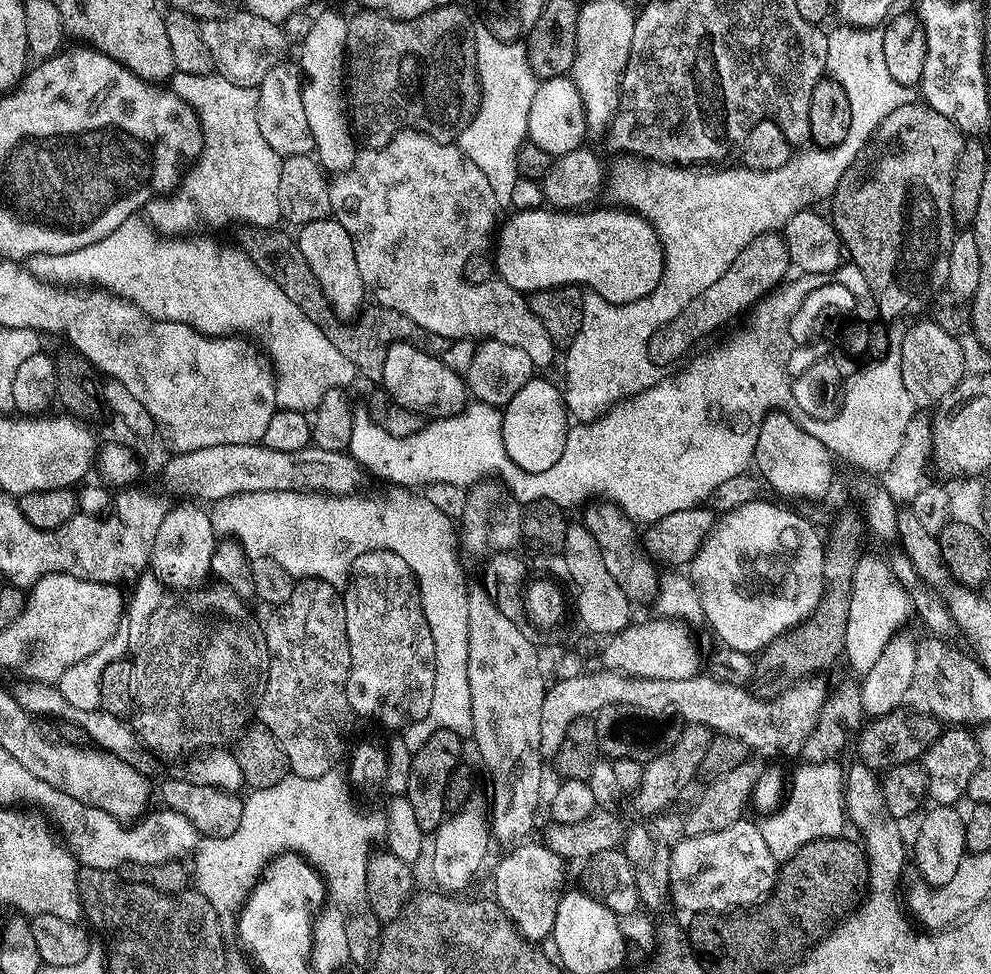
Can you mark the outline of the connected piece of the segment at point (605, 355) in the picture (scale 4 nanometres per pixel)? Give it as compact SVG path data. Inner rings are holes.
M848 132L846 138L842 138L842 142L837 148L830 148L819 153L820 160L807 160L800 154L793 154L786 162L786 166L778 166L778 170L770 170L769 172L759 172L753 168L745 168L737 166L737 168L724 168L721 172L692 172L696 170L685 170L680 166L670 164L659 164L657 160L646 160L631 154L621 155L606 172L606 190L608 186L608 196L613 200L613 205L619 206L621 209L635 213L642 219L648 221L648 225L656 232L656 237L660 240L660 246L664 250L664 269L662 270L662 278L658 282L658 286L654 286L654 290L646 298L638 298L629 304L611 304L601 298L597 292L585 291L583 293L584 301L582 302L582 322L578 334L567 345L564 356L564 384L562 383L562 395L564 397L564 406L568 410L569 417L575 418L580 422L596 420L603 412L607 412L614 404L634 396L638 392L644 392L650 385L655 384L658 379L658 368L650 362L648 357L648 343L650 338L657 332L663 324L668 324L674 318L678 318L678 314L682 314L682 310L686 310L686 306L690 306L690 302L694 302L694 298L698 298L698 294L702 294L706 290L710 290L710 286L714 286L714 282L718 282L718 278L722 278L722 274L734 262L734 258L738 258L738 254L751 242L754 238L758 238L767 232L776 232L783 229L785 224L790 222L790 218L794 218L794 214L811 209L819 202L820 196L824 198L831 197L835 192L838 182L842 178L842 174L853 162L857 156L864 150L866 140L863 135L852 134Z

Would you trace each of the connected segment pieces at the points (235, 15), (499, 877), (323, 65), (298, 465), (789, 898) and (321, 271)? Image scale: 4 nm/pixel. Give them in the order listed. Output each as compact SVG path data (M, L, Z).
M236 10L217 20L203 21L199 29L202 42L206 42L206 50L212 55L215 71L238 86L256 88L268 71L285 59L283 27L266 18L258 18L250 11Z
M541 843L517 845L498 864L494 872L493 899L505 914L511 918L524 938L533 942L546 940L553 930L557 914L557 902L562 894L560 889L566 874L566 862L560 855L543 848Z
M320 12L315 13L312 16L312 25L310 26L310 34L306 34L306 38L298 46L298 52L300 52L300 57L298 57L298 63L300 65L300 71L302 73L303 79L306 81L304 85L304 93L302 94L302 106L306 106L306 122L310 122L310 134L314 134L314 156L315 159L319 160L321 168L327 170L329 173L338 174L342 172L345 168L348 168L352 164L354 158L356 157L358 151L357 141L354 139L353 129L350 127L350 116L346 111L346 53L348 47L346 46L346 30L348 29L348 16L342 14L339 16L336 12Z
M263 443L255 444L227 444L226 446L208 446L206 450L198 450L187 454L176 454L171 457L173 460L164 468L164 484L172 492L177 492L180 498L191 498L196 502L205 502L204 500L212 500L211 502L219 502L225 500L228 496L239 496L242 492L322 492L331 496L347 496L357 491L356 486L360 482L360 474L362 468L357 464L353 456L347 451L335 452L334 450L324 450L315 446L309 446L300 450L294 450L290 453L283 453L282 450L274 450L265 448Z
M838 835L812 840L779 865L776 884L766 899L780 906L782 916L800 920L804 926L826 926L851 900L859 904L863 901L868 890L868 857L855 839L844 839Z
M334 218L310 222L299 229L298 243L302 250L302 258L310 266L316 283L324 291L324 298L336 319L349 322L356 315L361 315L360 307L366 300L366 289L362 282L362 274L358 274L358 258L354 258L354 242L352 235Z

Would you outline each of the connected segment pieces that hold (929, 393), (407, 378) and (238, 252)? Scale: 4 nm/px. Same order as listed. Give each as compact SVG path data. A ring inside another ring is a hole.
M924 318L905 330L904 337L898 341L902 386L906 386L906 394L910 394L917 409L935 409L964 379L964 348L960 342L930 318Z
M410 342L390 345L384 355L384 363L379 365L378 372L384 379L383 391L387 392L394 402L398 402L398 406L425 418L456 415L470 400L463 375L446 367L439 356L432 356L423 348L415 348Z
M133 218L122 222L122 226L118 226L118 230L114 230L106 238L102 238L98 242L94 242L90 246L86 246L81 252L71 252L70 254L40 254L31 257L27 261L26 267L28 271L44 281L45 284L51 286L95 286L97 289L103 290L111 295L117 296L122 300L131 302L135 308L141 308L147 316L151 316L153 320L165 320L166 322L185 324L194 330L201 332L203 336L217 336L219 338L232 338L238 333L245 332L248 336L257 336L264 343L264 348L268 351L267 359L270 361L271 367L274 369L274 379L276 382L276 403L281 409L290 411L298 411L307 413L309 410L315 409L326 390L331 388L347 389L348 383L358 376L356 367L345 358L334 346L332 337L322 331L319 324L315 324L301 308L295 304L290 298L286 298L286 294L282 294L282 290L271 280L266 274L262 274L262 270L258 270L258 266L254 266L254 262L250 262L250 258L243 252L239 246L228 244L215 244L212 240L207 240L200 234L192 234L187 238L169 238L167 235L161 234L144 218Z

